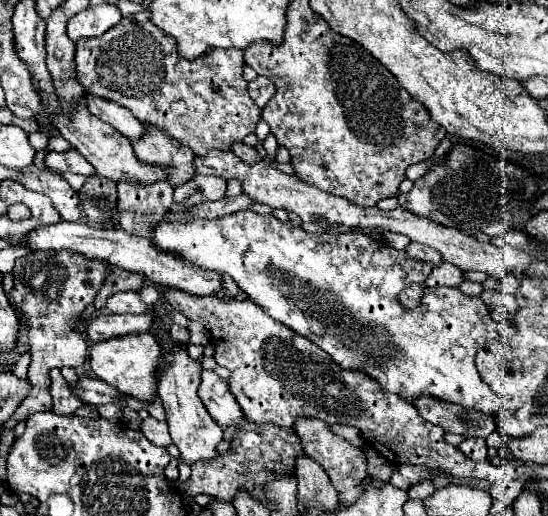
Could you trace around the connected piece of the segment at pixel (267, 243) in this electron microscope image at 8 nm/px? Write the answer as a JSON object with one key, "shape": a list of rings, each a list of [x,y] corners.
{"shape":[[[237,211],[215,219],[161,219],[151,229],[151,243],[155,249],[191,267],[227,273],[237,287],[273,319],[305,335],[327,351],[343,369],[359,369],[371,375],[385,391],[397,393],[409,401],[419,395],[433,395],[463,407],[479,409],[487,415],[501,413],[499,397],[475,369],[475,353],[487,341],[513,337],[515,329],[509,321],[491,319],[489,309],[479,297],[469,297],[455,287],[427,287],[419,307],[407,309],[399,301],[399,293],[409,285],[423,283],[433,269],[431,263],[419,263],[405,251],[397,251],[365,233],[309,233],[291,223],[281,223],[273,215],[259,215],[255,211]]]}

